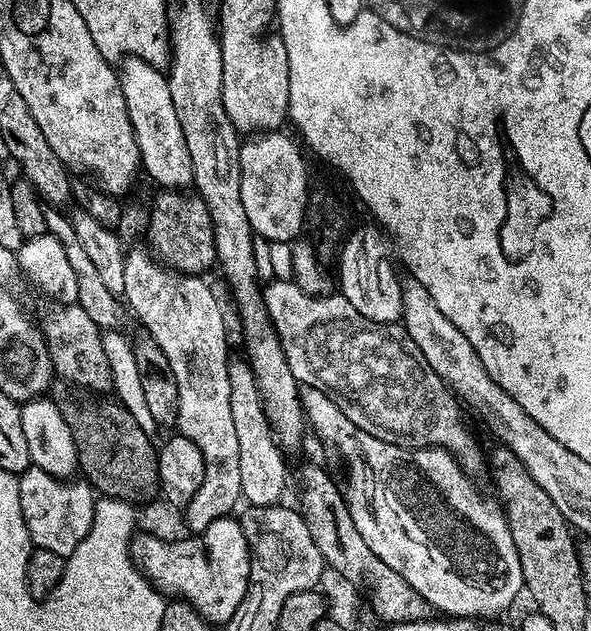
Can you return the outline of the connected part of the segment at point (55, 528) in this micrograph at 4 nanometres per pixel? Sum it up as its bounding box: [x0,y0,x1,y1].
[18,467,96,557]

